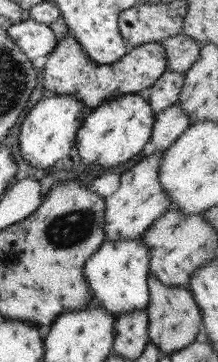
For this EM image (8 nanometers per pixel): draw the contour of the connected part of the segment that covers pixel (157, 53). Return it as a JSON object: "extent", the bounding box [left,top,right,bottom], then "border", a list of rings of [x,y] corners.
{"extent":[42,36,166,111],"border":[[[66,36],[58,40],[55,48],[49,53],[42,68],[42,79],[45,91],[54,93],[52,96],[74,96],[87,111],[124,94],[142,94],[164,73],[166,67],[165,50],[160,43],[134,46],[118,61],[98,65],[80,49],[74,37]]]}

